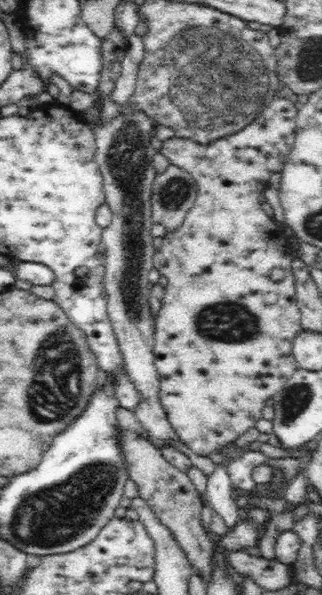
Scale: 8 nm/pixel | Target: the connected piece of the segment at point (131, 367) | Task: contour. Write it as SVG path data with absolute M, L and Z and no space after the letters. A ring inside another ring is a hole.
M128 104L124 105L124 112L109 123L97 127L94 130L96 138L96 163L103 176L104 192L107 206L112 212L112 221L107 228L102 230L101 244L105 246L105 276L104 287L106 290L107 312L111 320L113 331L119 343L119 348L124 360L123 368L129 375L132 384L141 393L141 402L133 410L136 419L148 432L151 442L160 448L170 446L167 440L180 440L168 421L164 408L160 401L160 376L156 369L156 353L154 352L154 334L156 330L156 319L152 316L148 293L153 284L149 281L149 272L153 266L153 255L156 248L152 243L153 237L150 232L155 222L153 222L151 211L151 196L153 194L153 184L156 178L156 170L153 164L153 156L158 152L151 145L151 136L154 136L157 125L149 119L139 108L133 111L128 109Z

